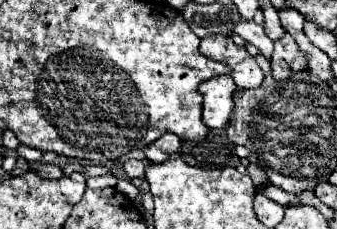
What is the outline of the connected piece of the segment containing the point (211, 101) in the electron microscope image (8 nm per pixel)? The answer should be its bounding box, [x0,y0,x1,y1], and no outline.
[201,75,235,129]

